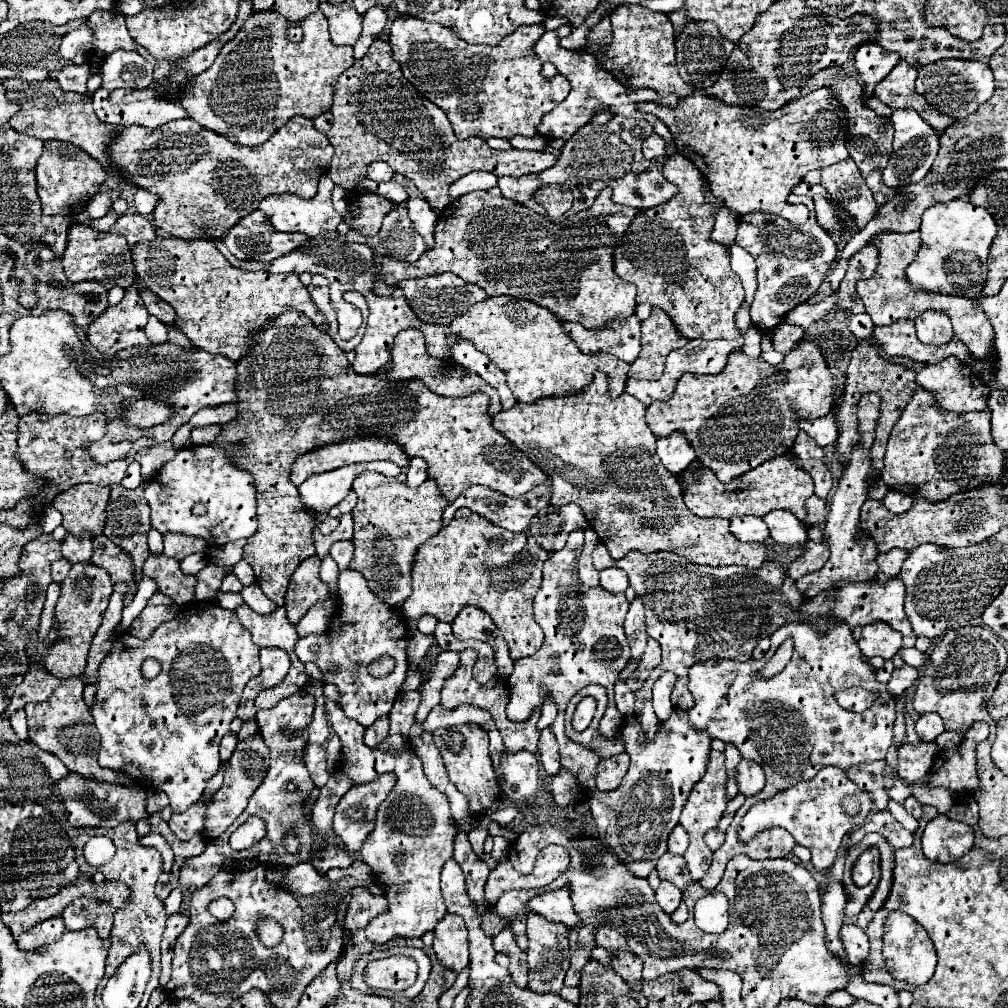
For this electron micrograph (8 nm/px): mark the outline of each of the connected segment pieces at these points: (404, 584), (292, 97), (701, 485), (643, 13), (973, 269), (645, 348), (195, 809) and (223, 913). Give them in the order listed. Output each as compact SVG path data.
M362 472L354 480L352 490L358 494L358 504L352 510L352 518L354 518L354 538L352 538L354 558L350 562L350 568L360 572L368 580L370 590L384 604L388 604L392 608L400 608L412 592L410 572L412 572L412 564L414 564L414 554L426 540L430 540L442 528L442 510L448 506L448 502L442 500L442 494L438 492L438 486L434 484L434 480L426 480L422 486L412 490L412 488L406 486L404 474L400 474L396 478L386 478L386 476L376 474L376 472Z
M276 10L252 12L246 18L240 32L222 46L216 62L208 70L194 76L194 80L190 82L190 88L180 98L180 104L188 112L188 116L194 118L198 124L226 136L228 140L236 144L256 146L268 140L292 116L316 118L324 114L326 110L330 110L334 80L354 62L352 48L336 46L330 42L328 22L320 10L310 14L306 20L300 20L298 26L302 28L304 36L300 42L292 42L286 34L290 28L290 22L286 20L286 16L282 16Z
M782 454L772 460L766 460L766 464L760 464L758 468L732 478L730 482L720 482L714 472L706 466L698 468L698 474L692 468L686 468L684 472L678 474L680 484L682 484L682 494L684 494L684 504L690 508L692 514L710 518L710 516L720 516L720 518L734 518L734 516L766 516L770 510L784 508L790 510L798 520L806 518L806 508L804 502L814 494L814 484L812 476L802 470L794 456Z
M626 4L626 6L618 6L612 12L610 22L612 22L612 36L614 36L610 48L616 50L606 52L606 60L602 60L600 68L612 72L612 76L620 84L626 84L626 88L652 88L662 96L674 92L680 98L694 92L694 88L686 84L676 70L674 28L670 20L660 20L658 12L652 12L638 4Z
M966 198L930 206L922 216L922 246L916 260L906 268L912 286L950 296L978 298L986 280L988 248L996 236L996 222L986 208L972 206Z
M652 308L648 320L642 322L642 350L630 364L628 376L640 380L658 380L658 376L662 376L666 354L682 348L686 342L688 338L676 332L672 320L660 308Z
M212 796L200 798L196 804L192 804L186 812L182 814L172 814L168 820L170 830L176 834L180 840L190 840L196 832L204 832L204 822L206 822L206 810L212 802Z
M216 898L208 904L208 912L220 921L227 920L234 914L234 904L228 898Z

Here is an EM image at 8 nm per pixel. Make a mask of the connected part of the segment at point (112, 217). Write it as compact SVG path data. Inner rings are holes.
M110 210L106 216L102 216L102 218L98 218L98 220L94 220L92 222L92 228L94 230L102 230L102 232L108 232L108 228L116 222L116 218L118 218L118 214L114 212L114 210Z

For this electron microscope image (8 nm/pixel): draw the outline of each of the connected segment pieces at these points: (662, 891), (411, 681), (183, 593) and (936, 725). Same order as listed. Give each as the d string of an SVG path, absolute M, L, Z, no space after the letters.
M662 880L660 886L658 886L658 890L656 890L656 902L662 906L662 910L668 912L668 914L672 914L678 908L680 900L682 900L682 892L674 884Z
M410 666L408 672L406 672L406 680L400 686L400 692L408 692L408 690L414 690L414 688L420 688L420 680L422 680L420 672Z
M150 554L144 562L142 572L158 582L158 590L170 596L176 604L188 604L194 600L196 576L184 574L180 570L180 562L172 560L166 554Z
M922 714L916 722L916 732L920 736L920 740L932 742L936 740L936 736L940 736L944 732L944 720L938 714Z

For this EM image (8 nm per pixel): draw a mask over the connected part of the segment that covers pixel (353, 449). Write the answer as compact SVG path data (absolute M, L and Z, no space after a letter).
M346 440L334 446L322 446L312 454L300 456L292 464L290 480L294 486L300 486L308 476L336 470L354 462L370 462L370 460L390 460L400 468L408 466L408 456L402 448L394 448L394 444L386 444L386 440Z

